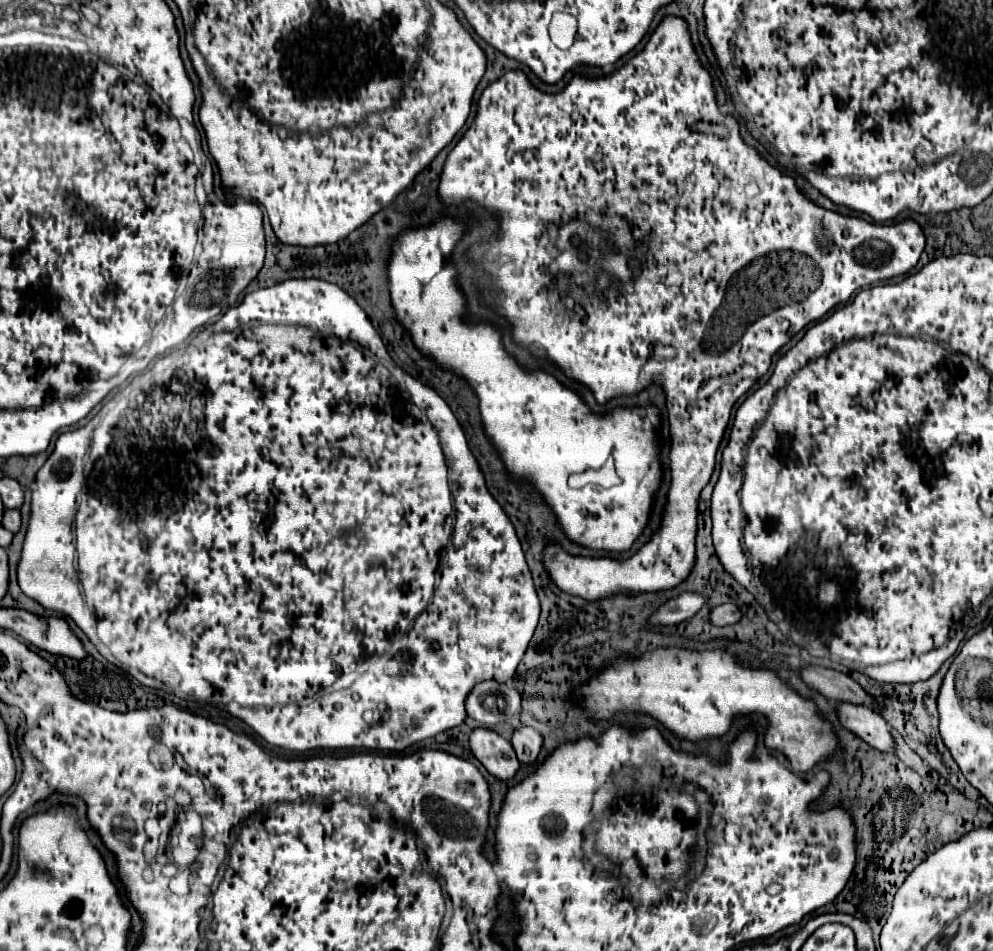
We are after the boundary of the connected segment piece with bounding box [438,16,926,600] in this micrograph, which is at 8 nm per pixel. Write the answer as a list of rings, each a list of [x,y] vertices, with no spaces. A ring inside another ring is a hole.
[[[666,16],[666,18],[664,18],[664,20],[662,20],[662,22],[660,22],[660,26],[658,26],[658,28],[656,28],[656,30],[654,30],[654,32],[652,32],[652,36],[650,36],[650,40],[648,40],[648,44],[646,44],[646,46],[644,46],[644,50],[642,50],[642,52],[640,52],[640,54],[636,54],[636,56],[634,56],[634,58],[632,58],[632,60],[630,60],[630,62],[628,62],[628,64],[624,64],[624,66],[622,66],[622,68],[620,68],[620,70],[616,70],[616,72],[612,72],[612,74],[610,74],[610,76],[604,76],[604,78],[600,78],[600,80],[588,80],[588,78],[582,78],[582,76],[574,76],[574,78],[572,78],[572,80],[570,80],[570,82],[568,82],[568,86],[566,86],[566,88],[564,88],[564,92],[560,92],[560,94],[556,94],[556,96],[548,96],[548,94],[544,94],[544,92],[540,92],[540,90],[536,90],[536,88],[534,88],[534,86],[530,86],[530,82],[528,82],[528,78],[526,78],[526,76],[524,76],[524,72],[520,72],[520,70],[512,70],[512,72],[508,72],[508,74],[504,74],[504,76],[502,76],[502,78],[498,78],[498,80],[496,80],[496,82],[492,82],[492,84],[490,84],[490,86],[488,86],[488,88],[486,88],[486,90],[484,90],[484,92],[482,92],[482,96],[480,96],[480,98],[478,98],[478,104],[476,104],[476,118],[474,118],[474,122],[472,122],[472,124],[470,124],[470,128],[468,128],[468,130],[466,130],[466,132],[464,132],[464,136],[462,136],[462,138],[460,138],[460,140],[458,140],[458,144],[456,144],[456,146],[454,146],[454,150],[452,150],[452,152],[450,152],[450,154],[448,154],[448,158],[446,158],[446,164],[444,164],[444,172],[442,172],[442,178],[440,178],[440,188],[438,188],[438,194],[440,194],[440,198],[442,198],[442,202],[446,202],[446,204],[452,204],[452,202],[462,202],[462,200],[474,200],[474,202],[478,202],[478,204],[482,204],[482,206],[486,206],[486,208],[488,208],[488,210],[494,210],[494,212],[498,212],[498,216],[500,216],[500,236],[498,236],[498,238],[496,238],[496,240],[494,240],[494,242],[490,242],[490,244],[474,244],[474,246],[472,246],[472,250],[470,250],[470,254],[474,254],[474,256],[486,256],[486,254],[492,254],[492,252],[496,252],[496,254],[494,254],[494,260],[496,260],[496,262],[494,262],[494,266],[508,266],[508,274],[506,274],[506,282],[504,282],[504,284],[502,284],[502,286],[500,286],[500,290],[502,290],[502,294],[504,294],[504,298],[502,298],[502,300],[500,300],[500,302],[498,302],[498,314],[502,314],[502,316],[506,316],[506,318],[508,318],[508,322],[510,322],[510,324],[512,324],[512,326],[514,326],[514,336],[516,336],[516,342],[520,342],[520,344],[522,344],[522,346],[528,346],[528,348],[530,348],[530,350],[534,350],[534,354],[540,354],[540,356],[548,356],[548,358],[550,358],[550,360],[552,360],[552,362],[556,362],[556,364],[558,364],[558,366],[560,366],[560,368],[562,368],[562,370],[564,370],[564,374],[566,374],[566,376],[568,376],[568,378],[574,378],[574,380],[578,380],[578,382],[584,382],[584,384],[586,384],[586,386],[588,386],[588,388],[590,388],[590,390],[592,390],[592,392],[594,392],[594,398],[596,398],[596,402],[598,402],[598,404],[604,404],[604,402],[608,402],[608,400],[612,400],[612,398],[616,398],[616,396],[622,396],[622,394],[636,394],[636,392],[640,392],[640,390],[642,390],[642,388],[646,388],[646,386],[648,386],[648,384],[650,384],[650,382],[658,382],[658,384],[660,384],[660,386],[664,386],[664,390],[666,390],[666,406],[667,406],[667,410],[668,410],[668,416],[667,416],[667,419],[668,419],[668,424],[670,424],[670,436],[672,436],[672,446],[670,446],[670,470],[672,470],[672,486],[670,486],[670,492],[668,492],[668,504],[666,504],[666,510],[664,510],[664,520],[662,520],[662,526],[660,526],[660,530],[658,530],[658,532],[656,532],[656,534],[654,534],[654,536],[652,536],[652,540],[650,540],[650,542],[648,542],[648,544],[646,544],[646,546],[644,546],[644,548],[640,548],[640,550],[638,550],[638,552],[636,552],[636,554],[634,554],[634,556],[632,556],[632,558],[628,558],[628,560],[612,560],[612,558],[578,558],[578,556],[570,556],[570,554],[566,554],[566,552],[564,552],[564,550],[562,550],[562,548],[558,548],[558,546],[548,546],[548,552],[546,552],[546,556],[544,556],[544,564],[546,564],[546,570],[548,570],[548,572],[550,572],[550,576],[552,576],[552,580],[554,580],[554,582],[556,582],[556,584],[558,584],[558,586],[560,586],[560,588],[562,588],[562,590],[564,590],[564,592],[568,592],[568,594],[574,594],[574,596],[580,596],[580,598],[588,598],[588,600],[594,600],[594,598],[602,598],[602,596],[614,596],[614,592],[634,592],[634,594],[636,594],[636,592],[656,592],[656,590],[666,590],[666,588],[672,588],[672,586],[676,586],[676,584],[680,584],[680,580],[684,580],[684,578],[686,578],[686,576],[688,576],[688,574],[690,574],[690,570],[692,570],[692,566],[694,566],[694,558],[696,558],[696,546],[694,546],[694,542],[696,542],[696,506],[698,506],[698,496],[700,496],[700,492],[702,492],[702,488],[704,488],[704,486],[706,486],[706,484],[708,484],[708,480],[710,480],[710,476],[712,476],[712,470],[714,470],[714,464],[716,464],[716,452],[718,452],[718,446],[720,446],[720,442],[722,442],[722,436],[724,436],[724,432],[726,432],[726,426],[728,426],[728,418],[730,418],[730,412],[732,412],[732,406],[734,406],[734,402],[736,402],[736,400],[738,400],[738,398],[740,398],[740,396],[744,396],[744,394],[746,394],[746,392],[748,392],[748,390],[750,390],[750,388],[752,388],[752,386],[754,386],[754,384],[752,384],[752,382],[756,382],[756,378],[760,378],[760,376],[764,376],[764,374],[766,374],[766,372],[768,372],[768,368],[770,368],[770,364],[772,364],[772,356],[774,356],[774,354],[776,354],[776,352],[778,352],[778,350],[780,350],[780,348],[782,348],[782,346],[784,346],[784,344],[788,344],[788,342],[790,342],[790,338],[792,338],[792,336],[794,336],[794,334],[796,334],[796,332],[798,332],[798,330],[802,330],[802,328],[804,328],[804,326],[806,326],[806,324],[810,324],[810,322],[814,322],[814,320],[820,320],[820,318],[822,318],[822,316],[824,316],[824,314],[826,314],[826,312],[828,312],[828,310],[832,310],[832,308],[834,308],[834,306],[838,306],[838,304],[844,304],[844,302],[848,302],[848,300],[850,300],[850,296],[852,296],[852,294],[854,294],[854,292],[856,292],[856,290],[860,290],[860,288],[864,288],[864,286],[870,286],[870,284],[872,284],[872,282],[878,282],[878,280],[890,280],[890,278],[896,278],[896,276],[904,276],[904,274],[908,274],[908,272],[910,272],[910,270],[912,270],[912,268],[914,268],[914,266],[916,266],[916,262],[918,262],[918,258],[920,258],[920,254],[922,254],[922,250],[924,250],[924,244],[926,244],[926,238],[924,238],[924,232],[922,232],[922,228],[920,228],[920,226],[918,226],[918,224],[916,224],[916,222],[912,222],[912,220],[906,220],[906,222],[900,222],[900,224],[884,224],[884,226],[880,226],[880,224],[870,224],[870,222],[864,222],[864,220],[860,220],[860,218],[850,218],[850,216],[840,216],[840,214],[836,214],[836,212],[830,212],[830,210],[822,210],[822,208],[818,208],[818,206],[814,206],[814,204],[812,204],[812,202],[810,202],[810,200],[808,200],[808,198],[806,198],[806,196],[804,196],[804,194],[802,194],[802,192],[800,192],[800,190],[798,190],[798,188],[796,188],[796,184],[794,184],[794,180],[792,180],[792,176],[791,176],[791,175],[789,175],[789,174],[780,174],[780,169],[781,169],[781,168],[779,168],[779,167],[774,167],[774,166],[770,166],[770,164],[768,164],[768,162],[766,162],[766,160],[764,160],[764,158],[760,158],[760,156],[758,156],[758,152],[756,152],[756,150],[754,150],[754,148],[750,148],[750,146],[748,146],[748,144],[744,144],[744,142],[742,142],[742,138],[740,138],[740,134],[738,134],[738,122],[736,122],[736,120],[734,120],[734,118],[726,118],[726,116],[724,116],[724,114],[720,114],[720,110],[718,110],[718,104],[716,104],[716,98],[714,98],[714,88],[712,88],[712,78],[710,78],[710,74],[708,74],[708,72],[706,72],[706,70],[704,70],[704,68],[702,68],[702,64],[700,64],[700,62],[698,62],[698,58],[696,58],[696,52],[694,52],[694,46],[692,46],[692,42],[690,42],[690,34],[688,34],[688,28],[686,28],[686,22],[684,22],[684,20],[682,20],[682,18],[678,18],[678,16]],[[588,208],[590,208],[590,210],[594,210],[594,212],[596,212],[596,214],[600,214],[600,216],[604,216],[604,217],[601,217],[601,228],[602,228],[602,229],[603,229],[603,230],[605,230],[605,231],[607,231],[607,232],[608,232],[608,236],[607,236],[607,237],[606,237],[606,238],[604,238],[604,239],[603,239],[603,240],[602,240],[602,242],[601,242],[601,244],[600,244],[600,250],[601,250],[601,252],[602,252],[602,253],[601,253],[601,261],[602,261],[602,268],[603,268],[603,269],[604,269],[604,270],[605,270],[605,271],[606,271],[606,272],[608,272],[608,273],[611,273],[611,274],[613,274],[613,275],[615,275],[615,276],[617,276],[617,277],[619,277],[619,278],[620,278],[620,280],[621,280],[621,281],[622,281],[622,287],[623,287],[623,288],[622,288],[622,292],[618,292],[618,300],[614,300],[614,308],[610,308],[610,312],[614,312],[614,316],[618,316],[618,336],[622,336],[622,344],[594,344],[594,304],[602,304],[602,314],[608,314],[608,312],[606,312],[606,304],[610,304],[610,300],[606,300],[606,296],[604,296],[604,298],[598,298],[598,300],[594,300],[594,294],[592,294],[592,292],[594,292],[594,286],[592,286],[592,284],[584,284],[584,286],[576,286],[576,284],[577,284],[577,285],[582,285],[582,284],[583,284],[583,283],[585,283],[585,282],[586,282],[586,281],[587,281],[587,280],[588,280],[588,272],[587,272],[587,271],[588,271],[588,268],[583,268],[583,262],[581,262],[581,261],[580,261],[580,260],[579,260],[579,258],[578,258],[578,252],[577,252],[577,250],[576,250],[576,249],[575,249],[575,248],[573,248],[573,247],[572,247],[572,245],[571,245],[571,242],[570,242],[570,238],[571,238],[571,236],[574,236],[574,235],[578,235],[578,236],[583,236],[583,225],[584,225],[584,224],[583,224],[583,223],[584,223],[584,222],[582,222],[582,221],[572,221],[572,220],[582,220],[582,218],[584,218],[584,214],[586,214],[586,210],[588,210]],[[615,247],[617,247],[617,248],[618,248],[618,249],[619,249],[619,251],[620,251],[620,253],[622,253],[622,254],[624,254],[624,255],[625,255],[625,256],[626,256],[626,257],[627,257],[627,255],[626,255],[626,254],[629,254],[629,253],[631,253],[631,254],[633,254],[633,255],[634,255],[634,256],[636,256],[636,257],[638,257],[638,258],[639,258],[639,259],[640,259],[640,261],[641,261],[641,266],[640,266],[640,264],[638,264],[638,270],[636,270],[636,271],[631,271],[631,269],[629,269],[629,267],[628,267],[628,266],[627,266],[627,265],[626,265],[626,264],[625,264],[625,265],[623,265],[623,266],[621,266],[621,263],[623,263],[623,262],[622,262],[622,261],[619,261],[619,260],[620,260],[620,259],[619,259],[619,258],[612,258],[612,256],[613,256],[613,253],[608,253],[608,252],[610,252],[610,251],[612,251],[612,250],[613,250],[613,249],[614,249],[614,248],[615,248]],[[652,342],[660,342],[660,344],[664,344],[664,346],[670,346],[670,348],[672,348],[672,350],[674,350],[674,356],[672,356],[672,358],[660,358],[660,360],[656,360],[656,358],[652,358]],[[718,376],[724,376],[724,384],[722,384],[722,386],[720,386],[720,388],[718,388],[718,390],[714,390],[714,392],[708,392],[708,396],[702,396],[702,394],[700,394],[700,384],[704,384],[704,382],[706,382],[706,380],[710,380],[710,378],[718,378]]]

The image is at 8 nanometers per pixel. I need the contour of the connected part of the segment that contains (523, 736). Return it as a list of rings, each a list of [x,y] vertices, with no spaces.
[[[520,726],[512,736],[512,746],[522,764],[534,764],[542,750],[542,736],[528,726]]]

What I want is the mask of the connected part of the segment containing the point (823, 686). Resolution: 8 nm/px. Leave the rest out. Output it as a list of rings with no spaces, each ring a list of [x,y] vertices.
[[[808,666],[800,672],[800,676],[810,688],[818,690],[828,700],[842,700],[842,702],[846,700],[852,704],[864,704],[864,706],[870,706],[872,710],[880,712],[878,702],[858,682],[854,682],[848,674],[828,670],[828,668]]]

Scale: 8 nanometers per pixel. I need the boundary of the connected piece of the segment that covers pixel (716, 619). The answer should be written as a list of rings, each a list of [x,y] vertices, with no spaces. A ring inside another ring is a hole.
[[[722,604],[712,610],[710,622],[714,626],[726,626],[726,624],[736,624],[742,618],[742,612],[738,610],[736,604]]]

